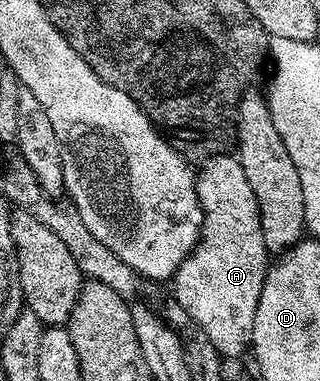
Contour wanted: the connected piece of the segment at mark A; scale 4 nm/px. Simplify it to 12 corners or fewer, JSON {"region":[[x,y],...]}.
{"region":[[238,157],[202,163],[203,235],[173,300],[246,355],[269,265]]}

